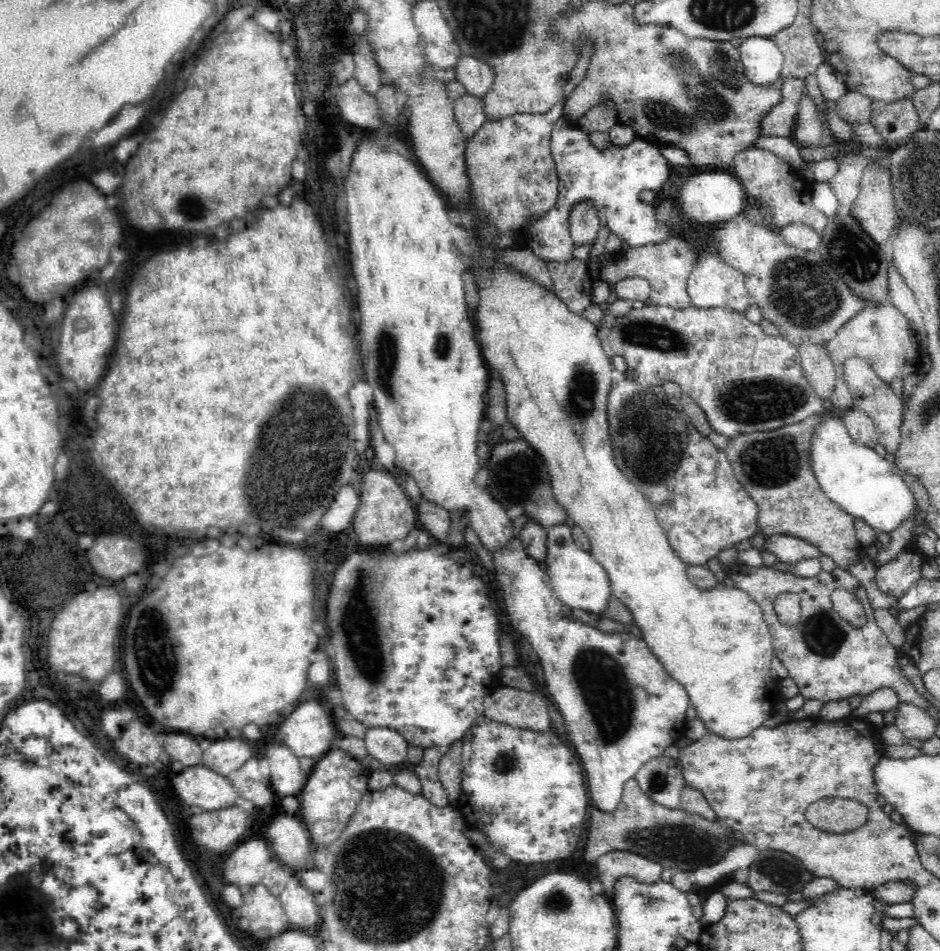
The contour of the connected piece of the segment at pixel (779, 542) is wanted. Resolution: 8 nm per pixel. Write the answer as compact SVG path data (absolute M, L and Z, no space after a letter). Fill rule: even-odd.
M790 534L768 536L768 540L764 542L764 550L772 552L778 558L778 562L782 562L782 564L794 564L798 560L822 556L816 546L812 546L810 542L806 542L802 538L794 538Z

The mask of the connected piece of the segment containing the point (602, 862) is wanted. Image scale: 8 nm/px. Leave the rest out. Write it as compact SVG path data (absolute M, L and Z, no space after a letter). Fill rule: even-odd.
M612 852L596 860L598 878L604 884L606 896L614 898L614 886L622 878L634 878L642 884L654 884L662 880L662 870L658 862L650 862L648 858L642 858L640 854L632 852Z

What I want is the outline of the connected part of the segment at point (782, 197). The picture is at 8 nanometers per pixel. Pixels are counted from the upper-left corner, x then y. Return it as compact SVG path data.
M748 148L734 158L730 172L742 182L748 204L752 204L752 206L756 204L756 206L762 206L762 208L766 206L770 210L770 214L772 214L770 226L774 230L780 230L780 228L784 228L792 222L812 226L820 234L826 230L828 216L818 212L818 208L812 202L812 184L814 182L798 176L798 170L792 164L778 158L776 154L772 154L764 148Z

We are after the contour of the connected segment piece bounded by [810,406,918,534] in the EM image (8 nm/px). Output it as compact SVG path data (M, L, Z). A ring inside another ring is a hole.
M826 406L824 410L828 410L822 412L826 420L816 428L814 440L810 442L810 460L814 478L820 482L820 488L828 500L884 534L890 534L906 520L914 520L918 502L902 480L902 470L880 458L872 448L854 442L848 436L844 418L836 416L834 408Z

